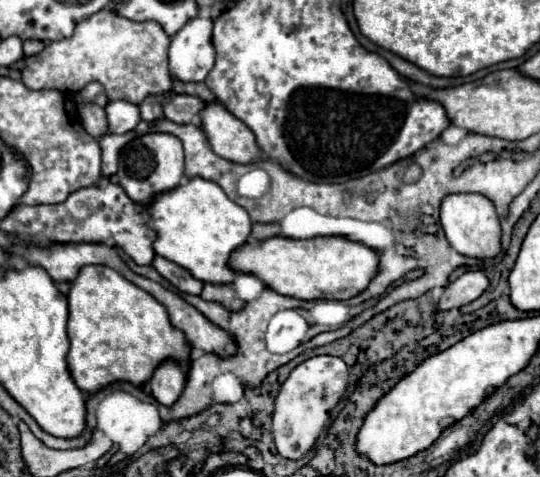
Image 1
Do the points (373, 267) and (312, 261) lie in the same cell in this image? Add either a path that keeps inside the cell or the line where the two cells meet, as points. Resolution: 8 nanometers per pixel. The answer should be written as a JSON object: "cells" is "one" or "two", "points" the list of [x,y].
{"cells":"one","points":[[339,277]]}

